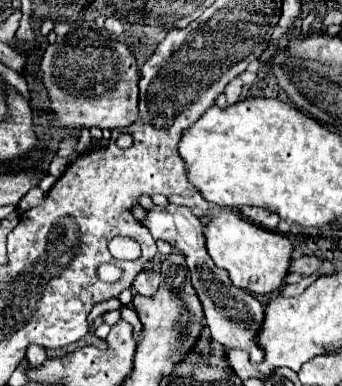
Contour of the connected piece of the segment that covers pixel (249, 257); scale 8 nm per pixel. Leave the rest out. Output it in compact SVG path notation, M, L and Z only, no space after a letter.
M222 212L204 226L204 238L210 258L218 268L228 270L230 280L236 288L248 290L254 296L262 296L276 292L282 286L292 254L292 242L286 236L264 230L234 212Z

